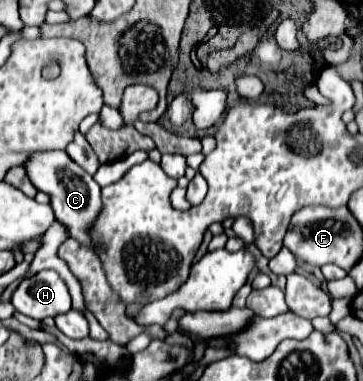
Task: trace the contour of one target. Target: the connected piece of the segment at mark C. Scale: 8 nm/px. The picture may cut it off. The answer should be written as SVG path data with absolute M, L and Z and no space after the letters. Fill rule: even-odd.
M45 150L45 152L33 152L23 164L27 178L31 184L49 194L51 206L55 210L55 218L67 226L71 238L81 240L81 244L87 244L91 248L89 240L89 228L97 218L97 212L101 210L101 188L93 180L91 174L87 174L75 160L69 158L65 150Z

